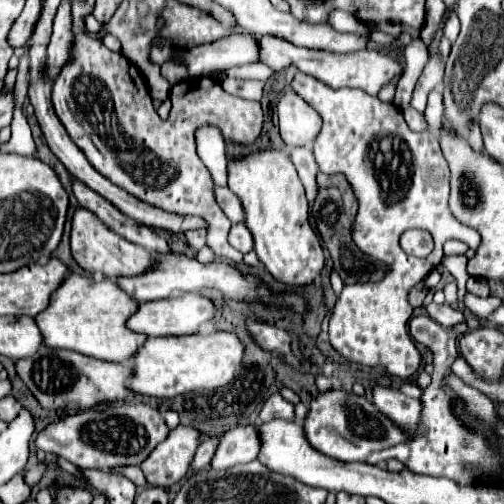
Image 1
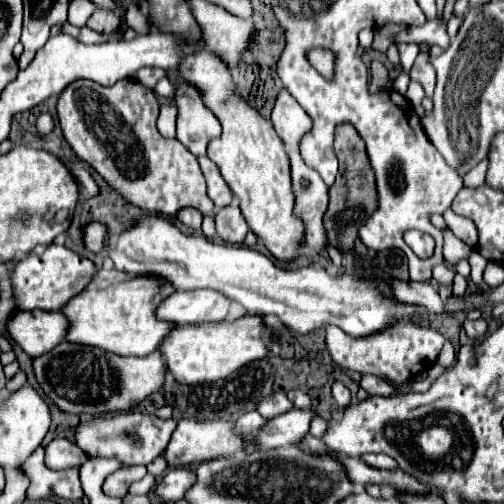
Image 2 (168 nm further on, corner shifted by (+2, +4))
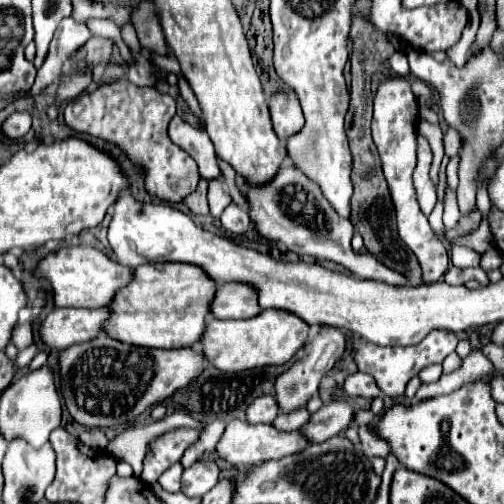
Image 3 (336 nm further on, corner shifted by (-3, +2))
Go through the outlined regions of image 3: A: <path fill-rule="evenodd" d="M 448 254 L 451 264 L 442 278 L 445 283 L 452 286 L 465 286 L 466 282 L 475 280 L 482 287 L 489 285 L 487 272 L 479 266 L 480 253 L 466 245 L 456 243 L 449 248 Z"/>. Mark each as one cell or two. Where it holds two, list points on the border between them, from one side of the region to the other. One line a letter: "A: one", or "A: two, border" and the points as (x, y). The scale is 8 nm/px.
A: two, border (451, 264), (461, 268), (478, 266)

